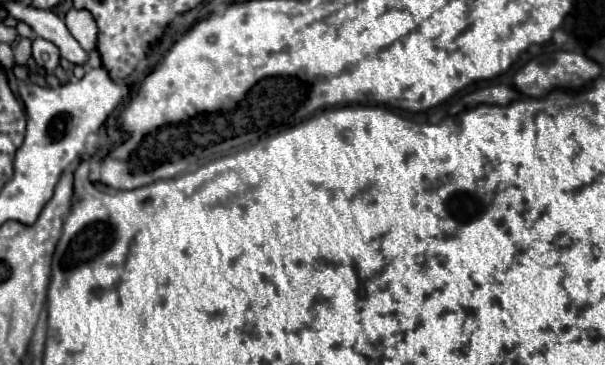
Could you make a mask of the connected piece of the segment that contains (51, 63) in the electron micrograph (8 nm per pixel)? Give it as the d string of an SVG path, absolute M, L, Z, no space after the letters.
M36 37L32 41L32 57L38 67L44 67L46 71L54 71L60 63L60 51L54 43Z

